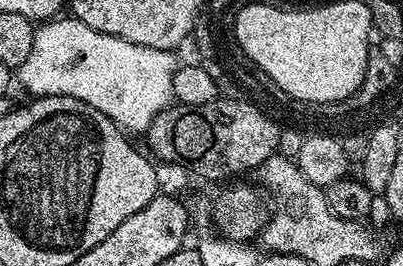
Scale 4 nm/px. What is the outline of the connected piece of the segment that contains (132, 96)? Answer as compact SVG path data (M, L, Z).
M55 17L49 21L43 22L41 26L34 32L34 40L32 41L32 49L28 52L28 57L16 69L16 79L22 82L22 87L30 92L33 96L40 95L63 95L64 97L76 97L80 101L84 101L88 105L92 105L96 109L100 109L100 113L104 113L108 118L117 123L119 127L125 129L127 132L138 131L144 133L152 125L159 113L165 111L167 107L171 106L172 100L175 98L174 94L174 72L178 70L180 63L179 60L174 60L176 57L174 51L161 51L160 49L148 49L144 45L132 45L128 41L124 41L120 37L112 37L100 33L96 29L88 29L88 25L84 25L73 17Z

